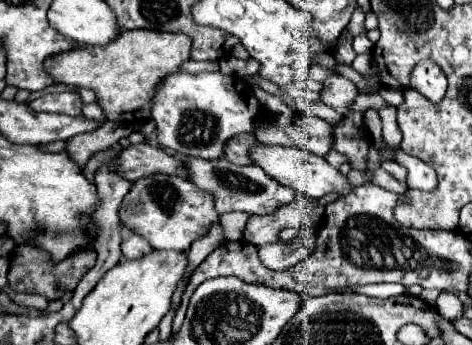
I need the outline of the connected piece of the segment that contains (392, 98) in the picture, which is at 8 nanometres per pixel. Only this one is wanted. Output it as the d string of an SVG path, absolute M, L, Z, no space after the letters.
M381 88L379 94L385 98L387 104L391 106L399 106L403 102L403 92L401 90L393 90L393 88Z

